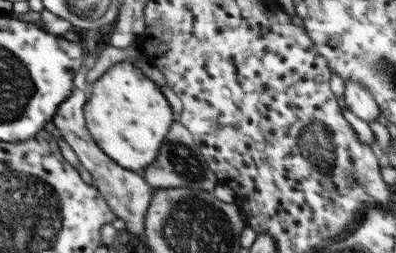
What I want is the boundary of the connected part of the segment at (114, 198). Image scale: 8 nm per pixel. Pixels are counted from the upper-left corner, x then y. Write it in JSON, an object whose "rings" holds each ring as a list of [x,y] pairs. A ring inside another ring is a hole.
{"rings":[[[75,87],[76,93],[71,95],[69,101],[61,106],[55,125],[61,130],[62,139],[68,141],[72,148],[78,153],[83,165],[94,175],[95,184],[102,191],[102,195],[106,197],[106,201],[112,207],[112,211],[119,217],[119,224],[126,226],[128,231],[134,235],[146,235],[147,233],[147,217],[150,207],[152,207],[155,197],[154,187],[150,186],[148,180],[142,175],[138,175],[136,171],[130,171],[126,167],[116,163],[104,149],[100,149],[100,145],[96,143],[94,135],[88,129],[86,123],[86,115],[84,115],[84,107],[88,103],[88,95]]]}

